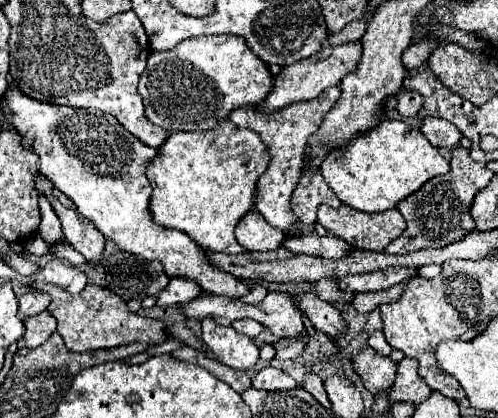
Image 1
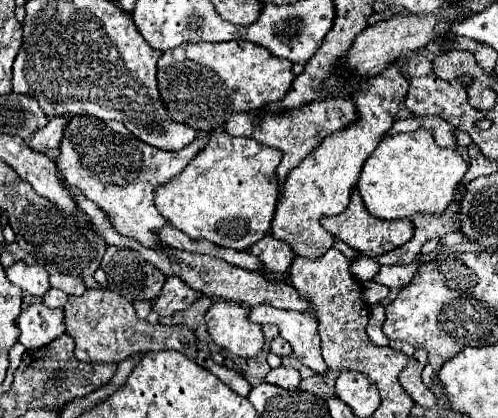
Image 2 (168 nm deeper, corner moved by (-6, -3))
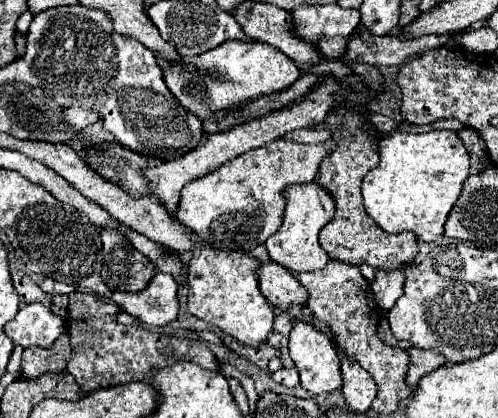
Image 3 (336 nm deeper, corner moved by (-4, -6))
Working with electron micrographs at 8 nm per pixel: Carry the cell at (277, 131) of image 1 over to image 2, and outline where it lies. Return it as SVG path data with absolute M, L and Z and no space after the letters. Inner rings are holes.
M326 98L322 102L312 102L306 104L304 108L296 110L296 112L286 112L282 116L264 116L258 124L254 124L252 120L258 116L258 112L240 112L240 114L232 114L232 118L228 120L228 124L224 126L224 130L232 136L250 136L266 146L276 146L278 150L284 152L282 162L278 164L278 182L284 184L286 176L316 148L320 146L320 142L338 132L348 128L350 124L354 124L358 120L358 110L356 104L352 100L336 100L336 98Z

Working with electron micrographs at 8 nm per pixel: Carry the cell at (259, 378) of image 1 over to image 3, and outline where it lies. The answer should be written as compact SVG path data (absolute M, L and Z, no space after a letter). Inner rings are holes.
M292 367L292 369L280 369L276 373L272 373L272 379L284 387L296 387L300 385L300 379L298 379L298 371Z

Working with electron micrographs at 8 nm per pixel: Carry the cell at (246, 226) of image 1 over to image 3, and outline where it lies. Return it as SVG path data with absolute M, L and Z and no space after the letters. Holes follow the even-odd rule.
M274 261L260 263L258 283L262 295L274 307L286 309L290 303L298 303L298 305L306 303L306 289L296 281L296 277L286 267Z

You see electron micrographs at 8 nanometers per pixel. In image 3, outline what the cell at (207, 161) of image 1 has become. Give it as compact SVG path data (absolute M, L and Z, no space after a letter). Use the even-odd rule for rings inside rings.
M276 139L268 145L246 151L204 177L184 185L174 219L196 233L212 249L250 253L282 227L284 197L282 189L292 183L308 183L316 177L322 159L334 149L332 141L316 145Z

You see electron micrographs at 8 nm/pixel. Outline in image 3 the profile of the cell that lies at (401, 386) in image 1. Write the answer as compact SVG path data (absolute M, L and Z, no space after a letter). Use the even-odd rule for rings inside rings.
M410 347L408 357L410 357L410 365L408 365L408 373L406 373L406 385L412 389L418 387L418 381L424 375L432 373L434 369L438 369L446 363L446 359L442 359L442 355L438 355L434 351L418 349L418 347Z

